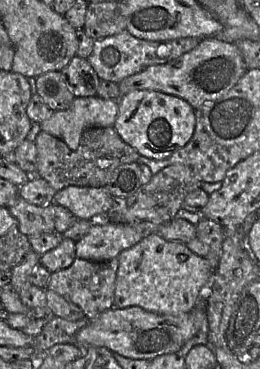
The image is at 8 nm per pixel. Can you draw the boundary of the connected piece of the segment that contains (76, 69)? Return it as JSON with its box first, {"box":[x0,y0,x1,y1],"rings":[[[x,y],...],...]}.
{"box":[61,56,101,97],"rings":[[[74,56],[61,70],[75,97],[96,96],[101,79],[88,62],[87,58]]]}

